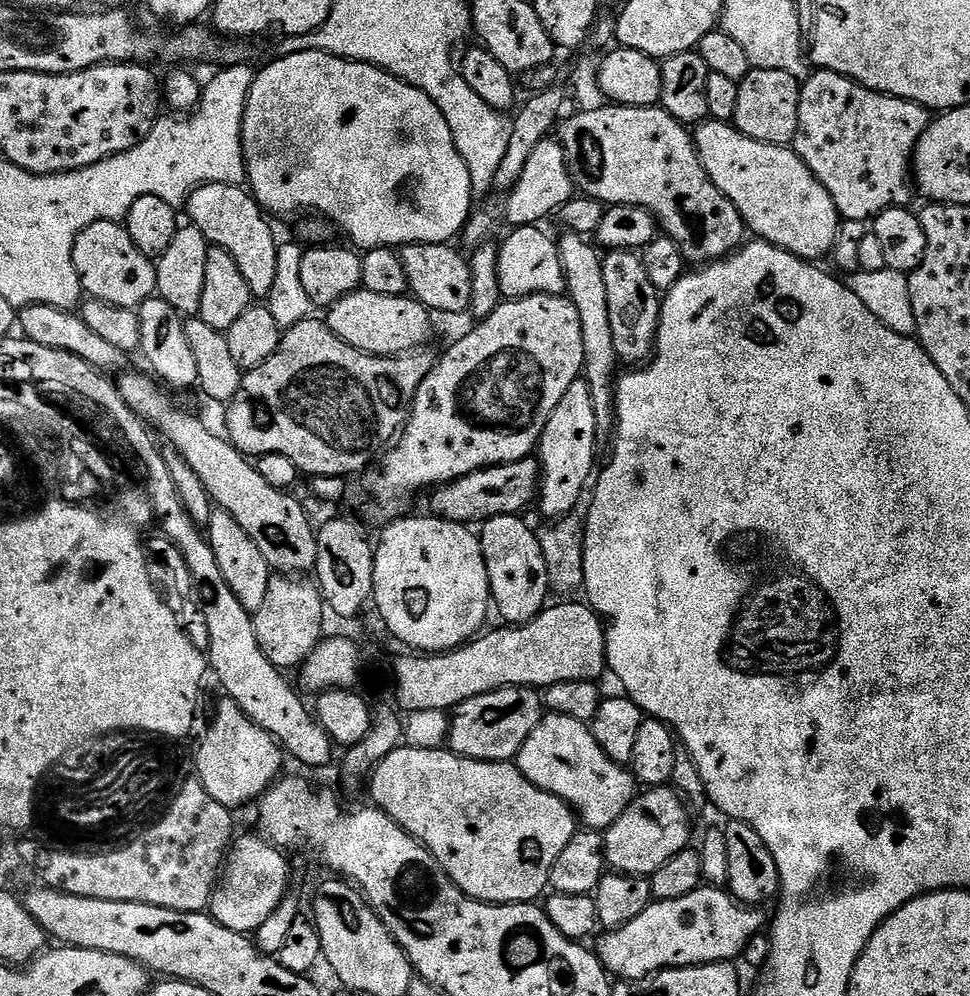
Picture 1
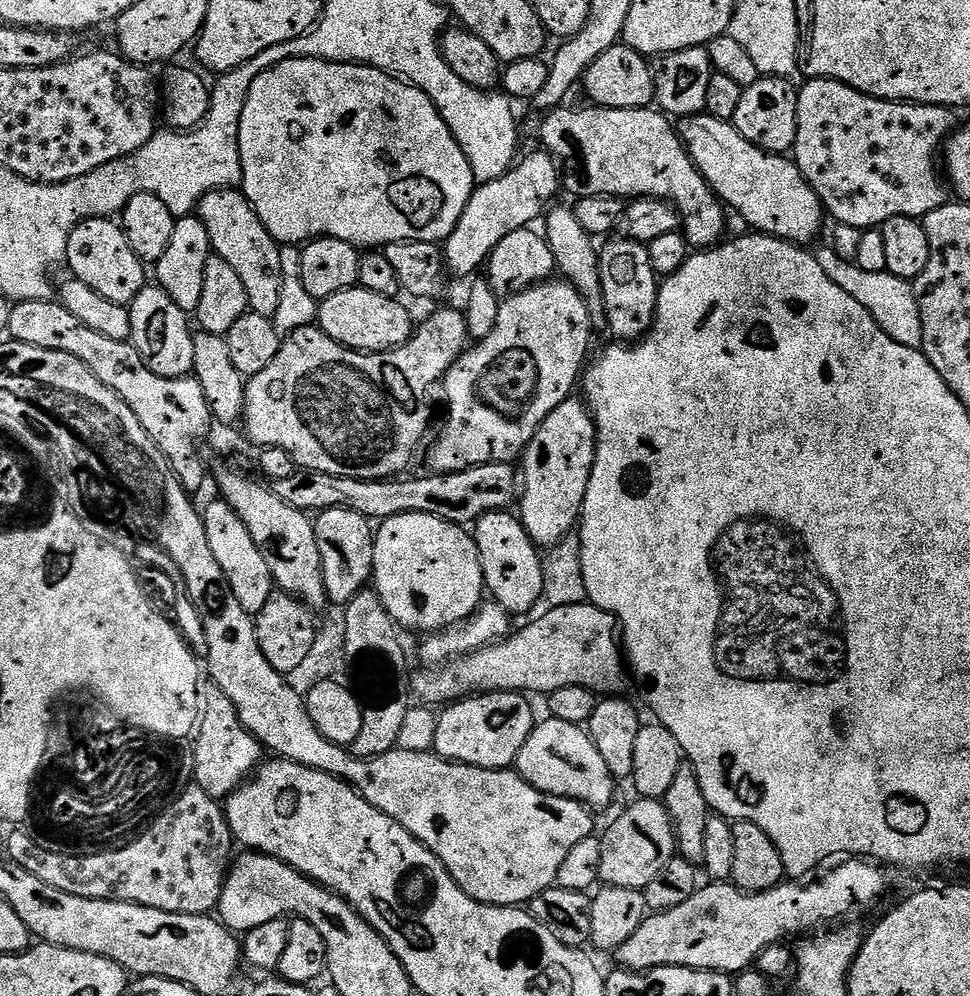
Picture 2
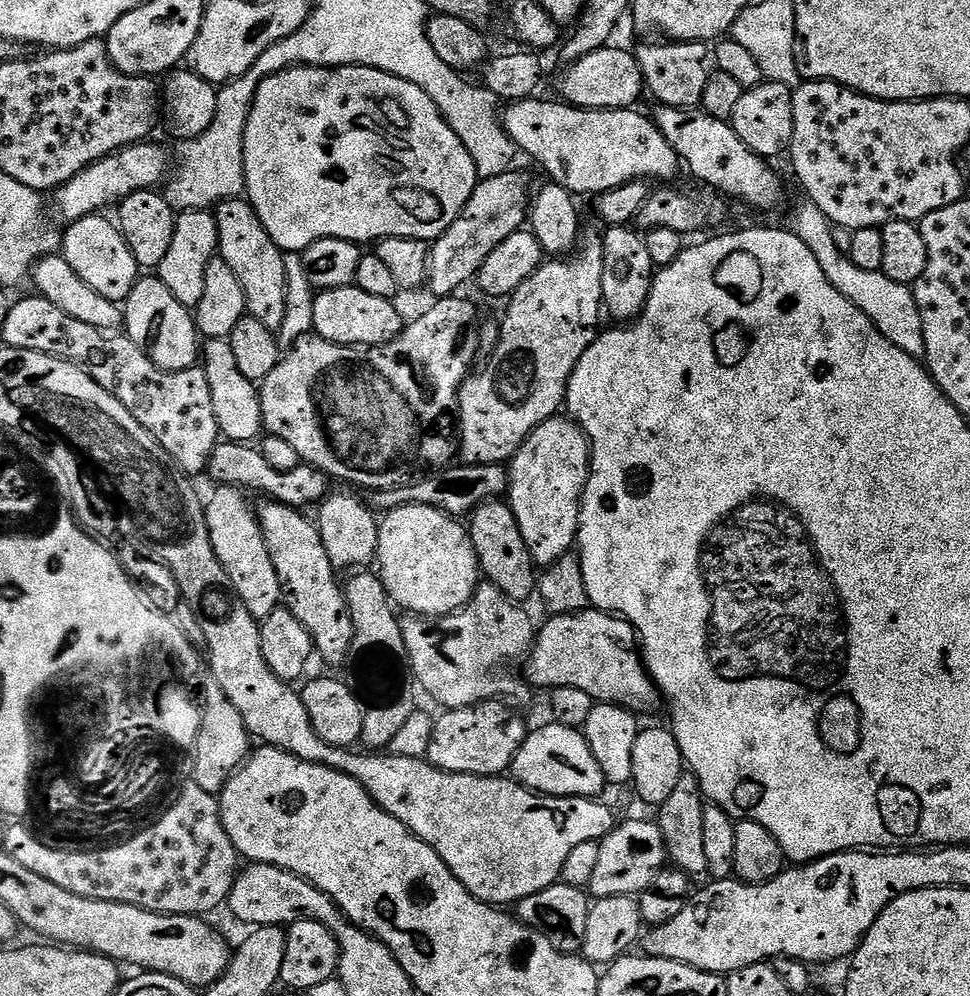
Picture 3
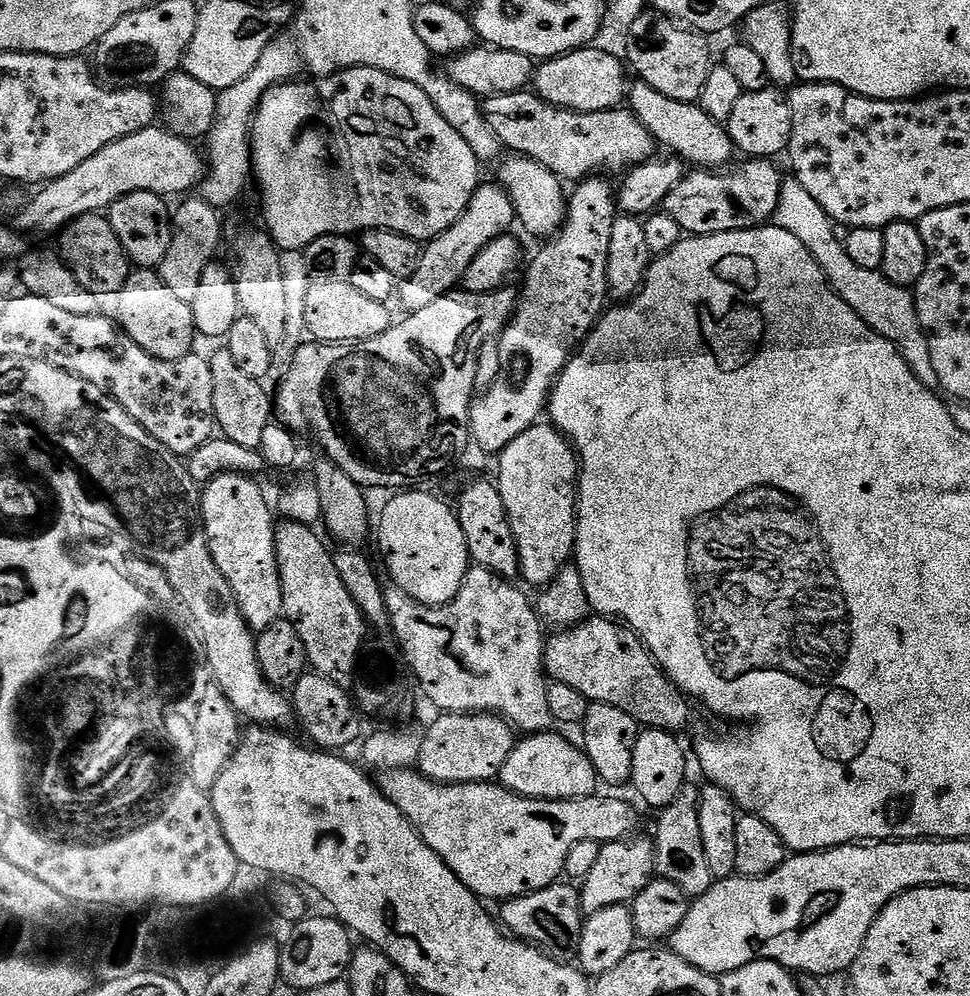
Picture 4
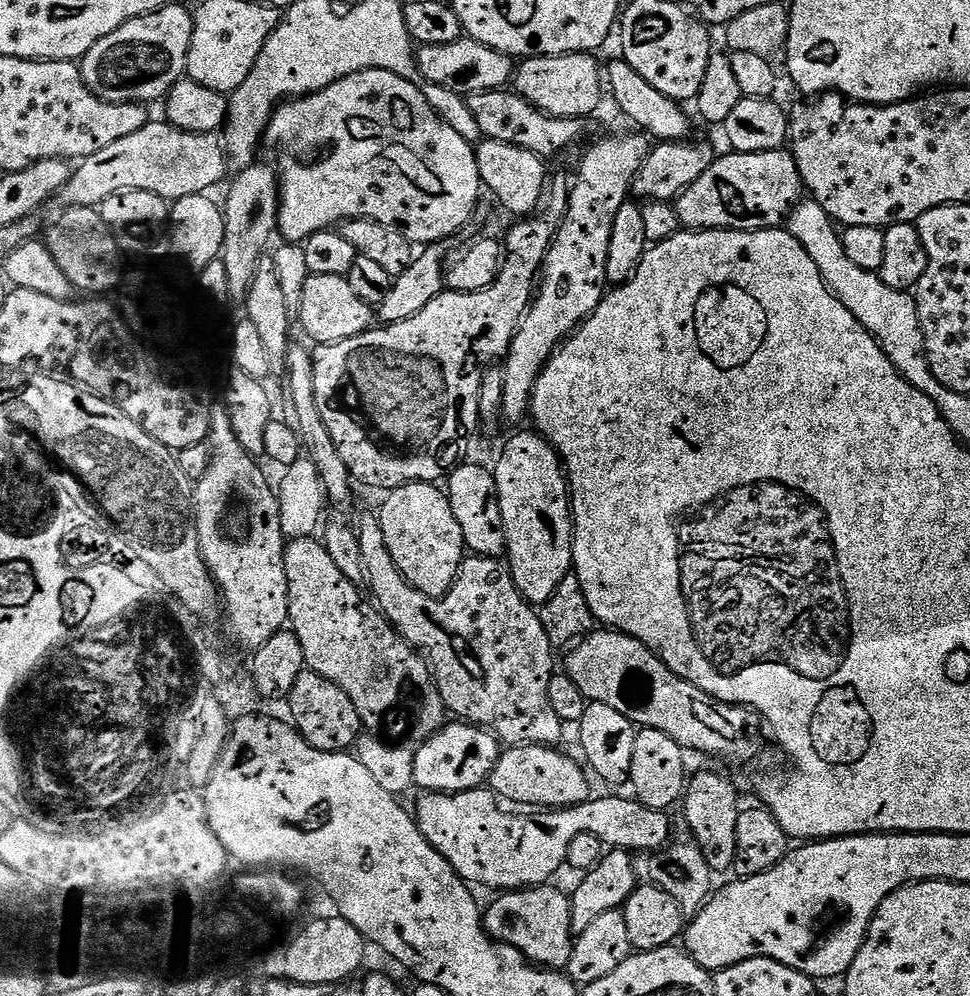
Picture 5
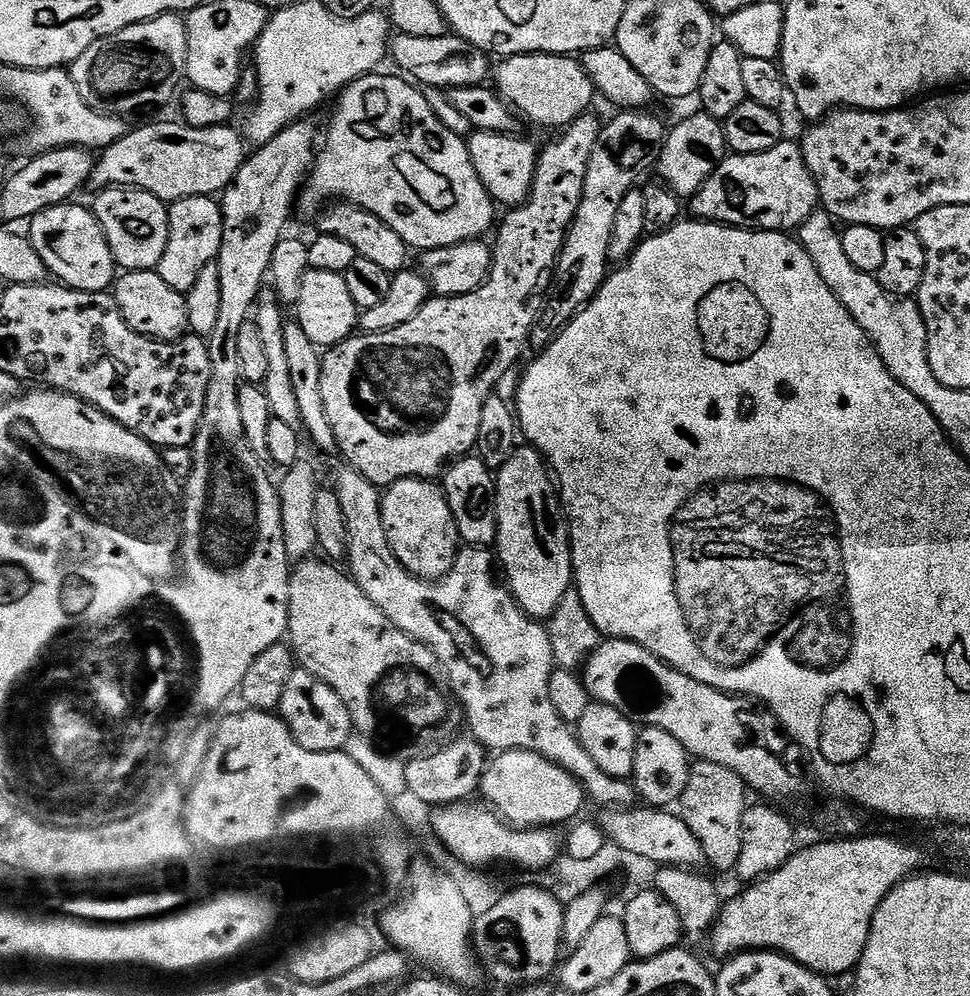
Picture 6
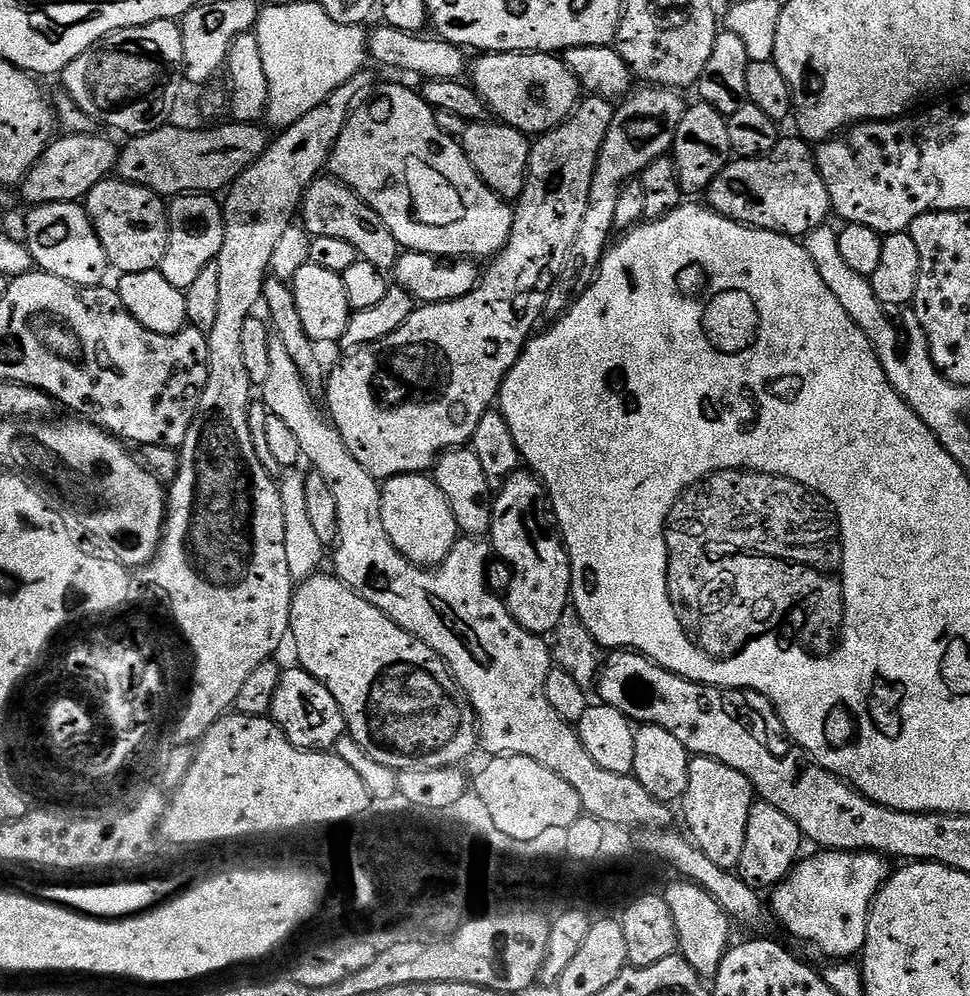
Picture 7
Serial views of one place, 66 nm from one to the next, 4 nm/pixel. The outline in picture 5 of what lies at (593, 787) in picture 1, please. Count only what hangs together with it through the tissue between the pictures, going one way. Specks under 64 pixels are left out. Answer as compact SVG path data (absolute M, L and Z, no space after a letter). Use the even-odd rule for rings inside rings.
M522 744L505 749L489 776L491 791L497 797L516 804L536 804L532 806L540 810L573 808L576 804L585 804L593 795L588 785L589 773L579 759L571 760L566 753L556 751L560 750L547 744Z

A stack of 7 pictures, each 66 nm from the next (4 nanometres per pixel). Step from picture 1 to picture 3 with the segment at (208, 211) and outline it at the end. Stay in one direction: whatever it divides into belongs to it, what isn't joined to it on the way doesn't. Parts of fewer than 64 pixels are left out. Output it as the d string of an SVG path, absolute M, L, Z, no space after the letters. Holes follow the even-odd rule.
M244 198L223 200L214 209L216 225L218 226L219 259L234 270L234 278L244 291L246 298L247 315L258 318L262 326L266 326L271 332L277 333L282 326L282 320L286 311L286 262L285 253L266 234L266 226L258 218L252 205Z

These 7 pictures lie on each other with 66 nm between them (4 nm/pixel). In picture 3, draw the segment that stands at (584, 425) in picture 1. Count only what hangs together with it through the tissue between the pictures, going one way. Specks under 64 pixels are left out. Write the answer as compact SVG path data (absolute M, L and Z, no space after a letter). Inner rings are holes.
M564 414L551 416L546 422L539 424L512 456L507 465L506 503L518 522L518 530L522 530L522 538L526 538L533 564L547 566L573 551L580 531L580 499L584 497L588 466L591 463L592 449L588 447L588 436L575 420Z

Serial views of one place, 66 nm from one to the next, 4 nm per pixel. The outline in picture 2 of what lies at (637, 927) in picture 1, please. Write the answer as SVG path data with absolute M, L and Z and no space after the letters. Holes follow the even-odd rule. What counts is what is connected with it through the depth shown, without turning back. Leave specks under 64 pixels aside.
M867 858L845 860L848 860L845 864L830 869L824 880L785 882L765 892L744 892L731 882L705 883L690 898L686 898L682 906L645 916L642 926L638 926L634 934L620 943L614 953L615 959L620 959L621 969L633 972L648 972L652 968L699 968L701 972L739 974L751 969L767 947L787 941L787 936L799 937L801 934L815 933L825 926L843 921L840 919L850 915L855 904L864 908L883 898L884 891L888 888L888 876L884 873L887 871L879 863Z

